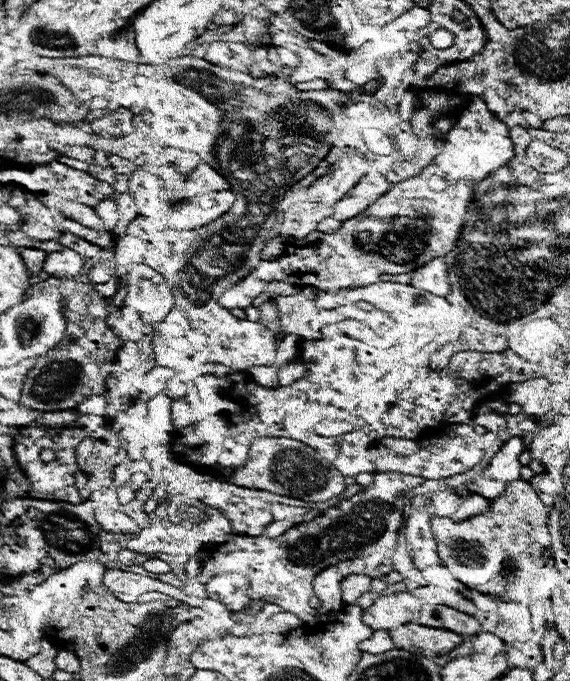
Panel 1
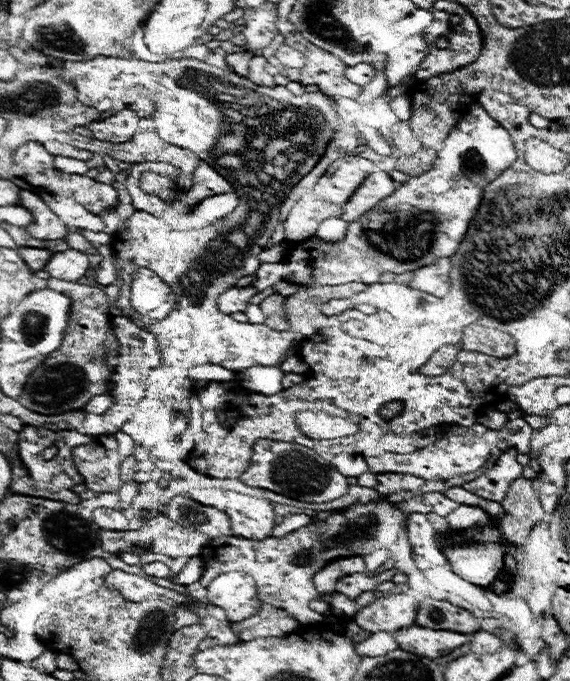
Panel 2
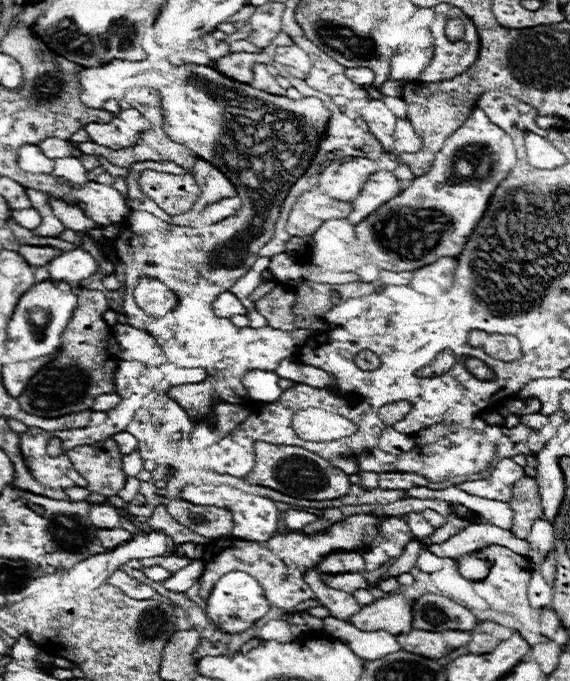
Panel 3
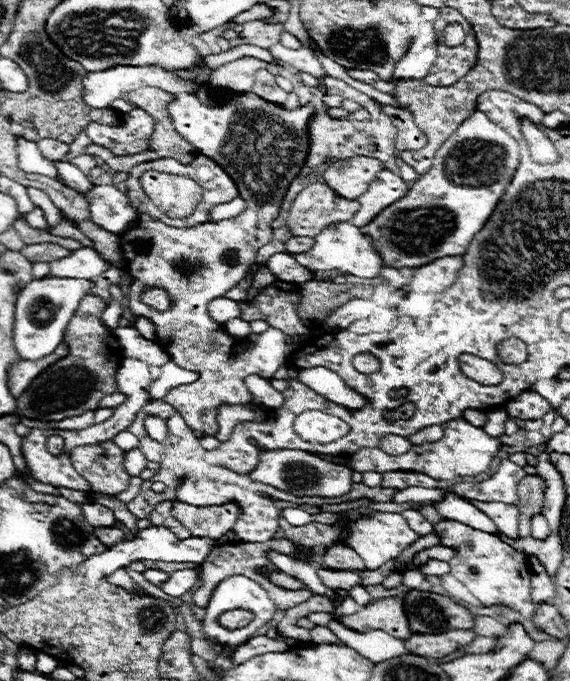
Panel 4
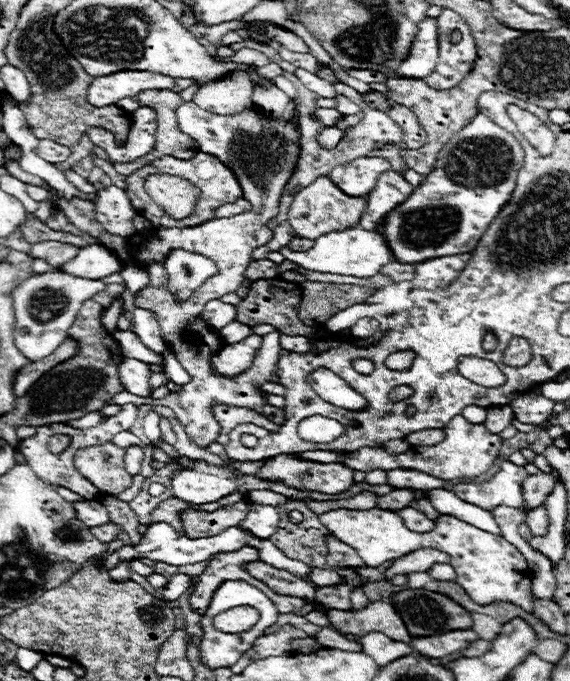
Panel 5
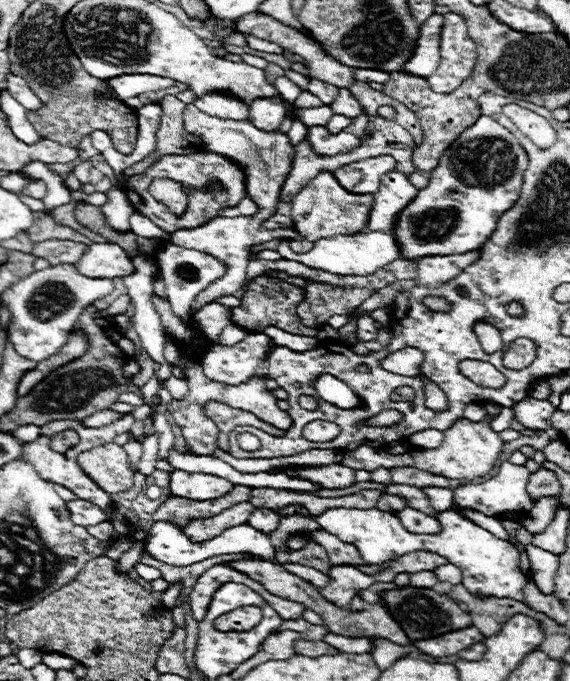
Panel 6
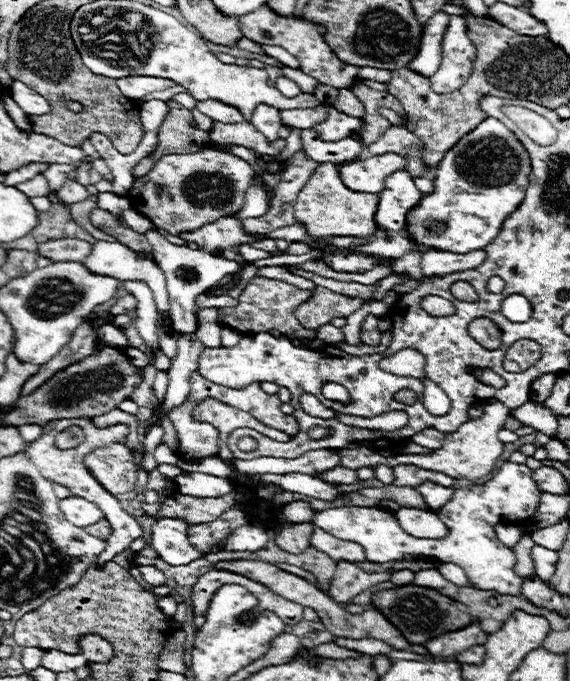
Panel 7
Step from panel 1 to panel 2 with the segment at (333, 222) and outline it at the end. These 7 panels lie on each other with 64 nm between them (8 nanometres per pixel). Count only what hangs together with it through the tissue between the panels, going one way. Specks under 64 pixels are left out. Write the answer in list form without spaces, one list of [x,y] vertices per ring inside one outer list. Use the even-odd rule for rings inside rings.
[[[330,217],[318,226],[316,236],[318,236],[320,240],[324,240],[324,242],[340,244],[340,242],[344,242],[344,238],[346,238],[346,230],[348,230],[348,222],[340,220],[340,218]]]

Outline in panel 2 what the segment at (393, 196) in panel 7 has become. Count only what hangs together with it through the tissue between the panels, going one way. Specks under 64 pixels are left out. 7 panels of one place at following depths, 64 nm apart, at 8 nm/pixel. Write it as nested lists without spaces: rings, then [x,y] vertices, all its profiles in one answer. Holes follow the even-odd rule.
[[[377,171],[366,178],[366,184],[358,188],[358,192],[342,206],[344,214],[340,216],[346,222],[354,222],[360,218],[364,212],[374,208],[374,204],[382,202],[396,190],[396,182],[386,174],[386,172]]]

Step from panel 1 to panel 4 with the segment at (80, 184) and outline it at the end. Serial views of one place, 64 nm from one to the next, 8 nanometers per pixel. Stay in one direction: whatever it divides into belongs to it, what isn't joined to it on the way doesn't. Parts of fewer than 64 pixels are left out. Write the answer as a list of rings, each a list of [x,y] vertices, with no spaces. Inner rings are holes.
[[[94,186],[84,198],[90,202],[92,222],[112,234],[124,234],[136,222],[138,214],[116,186]]]

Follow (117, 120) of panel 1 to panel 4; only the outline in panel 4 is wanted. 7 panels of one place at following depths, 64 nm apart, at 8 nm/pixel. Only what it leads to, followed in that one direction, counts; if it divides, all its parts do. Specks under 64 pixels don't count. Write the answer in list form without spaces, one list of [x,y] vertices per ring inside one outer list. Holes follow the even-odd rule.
[[[134,108],[122,118],[122,124],[116,128],[90,124],[84,132],[94,144],[108,148],[116,156],[132,156],[146,150],[154,132],[154,120],[146,110]]]

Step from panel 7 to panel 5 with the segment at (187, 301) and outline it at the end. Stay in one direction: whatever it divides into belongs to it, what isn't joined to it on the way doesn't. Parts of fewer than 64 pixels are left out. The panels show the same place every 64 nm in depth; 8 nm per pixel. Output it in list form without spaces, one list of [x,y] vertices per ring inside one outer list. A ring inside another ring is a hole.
[[[174,250],[166,258],[168,290],[174,294],[176,302],[186,302],[210,276],[216,274],[216,264],[194,252]]]

